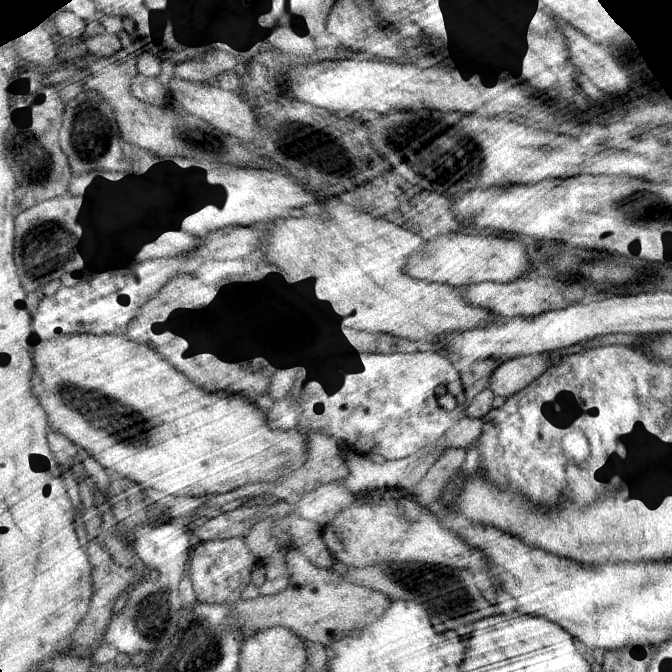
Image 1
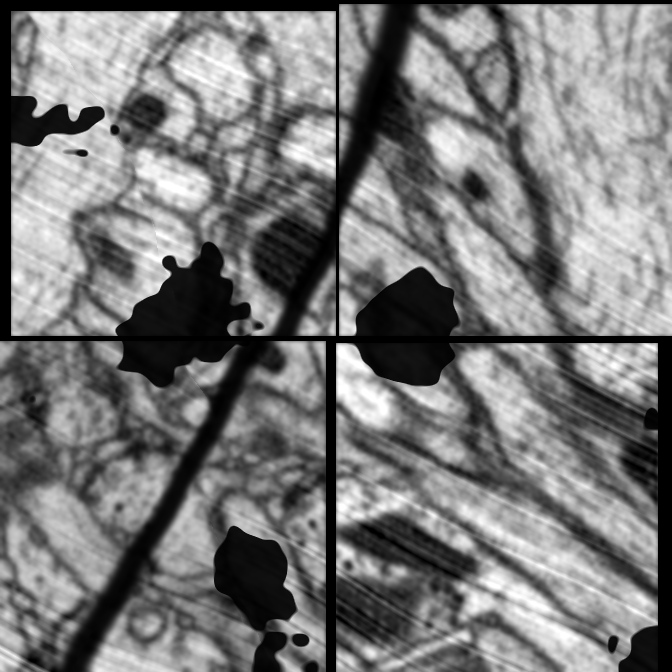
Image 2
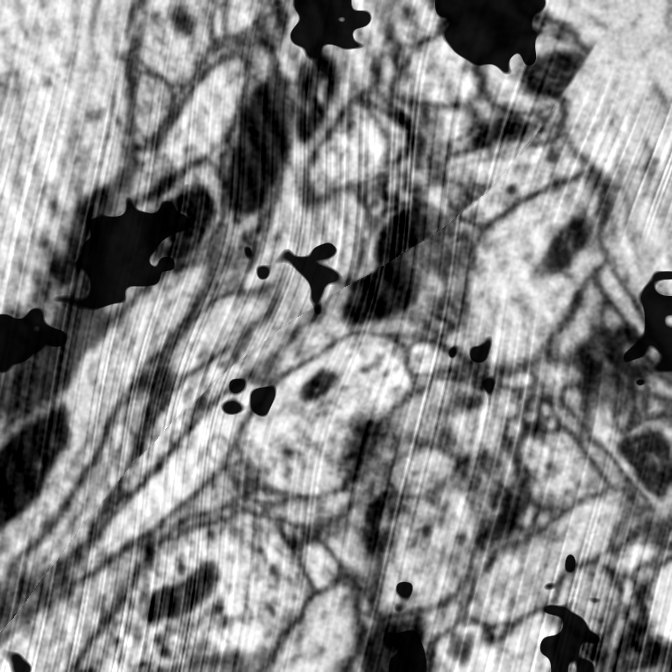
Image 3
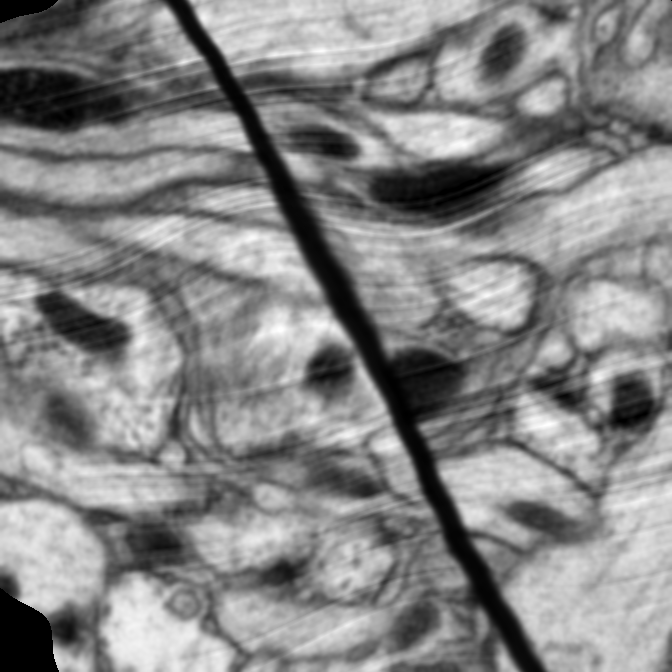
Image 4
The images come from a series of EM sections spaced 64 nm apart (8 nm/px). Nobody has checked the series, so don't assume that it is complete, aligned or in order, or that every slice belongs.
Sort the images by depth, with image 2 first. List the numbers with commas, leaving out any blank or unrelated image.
2, 4, 3, 1

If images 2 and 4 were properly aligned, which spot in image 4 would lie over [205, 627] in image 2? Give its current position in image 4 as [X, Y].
[156, 569]

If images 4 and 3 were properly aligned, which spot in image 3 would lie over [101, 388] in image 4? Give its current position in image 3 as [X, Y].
[242, 607]

